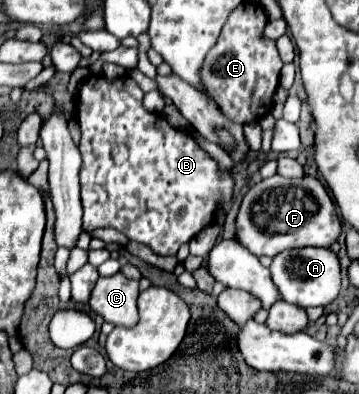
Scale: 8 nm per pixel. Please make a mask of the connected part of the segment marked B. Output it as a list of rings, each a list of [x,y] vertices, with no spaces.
[[[89,76],[85,78],[81,90],[79,90],[79,98],[77,98],[77,106],[75,106],[75,118],[79,122],[79,128],[81,128],[81,142],[79,142],[79,152],[83,156],[83,164],[81,164],[81,202],[83,202],[83,228],[87,232],[91,232],[93,228],[115,228],[119,232],[123,232],[129,240],[135,240],[135,242],[141,242],[145,246],[149,246],[157,256],[175,256],[179,246],[189,242],[193,236],[197,236],[207,224],[211,224],[215,220],[215,208],[219,202],[223,204],[229,204],[231,200],[231,190],[233,190],[233,180],[231,180],[231,174],[221,174],[215,160],[205,152],[201,150],[201,146],[191,138],[189,132],[183,132],[183,130],[177,130],[173,126],[169,126],[169,122],[165,120],[163,114],[157,114],[157,112],[147,112],[145,106],[143,106],[143,92],[141,88],[129,78],[129,76],[123,76],[123,78],[115,78],[115,80],[105,80],[103,76]]]

